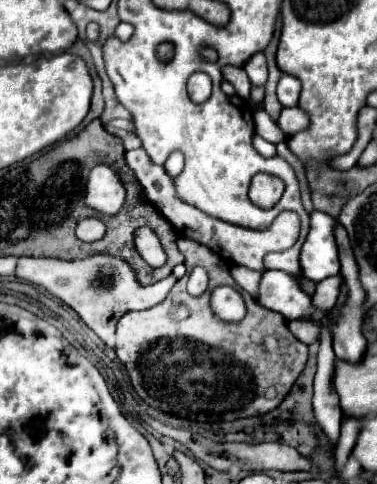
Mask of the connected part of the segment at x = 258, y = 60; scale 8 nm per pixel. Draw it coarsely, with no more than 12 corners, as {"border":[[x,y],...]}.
{"border":[[254,54],[244,66],[252,86],[264,86],[268,80],[266,58]]}

